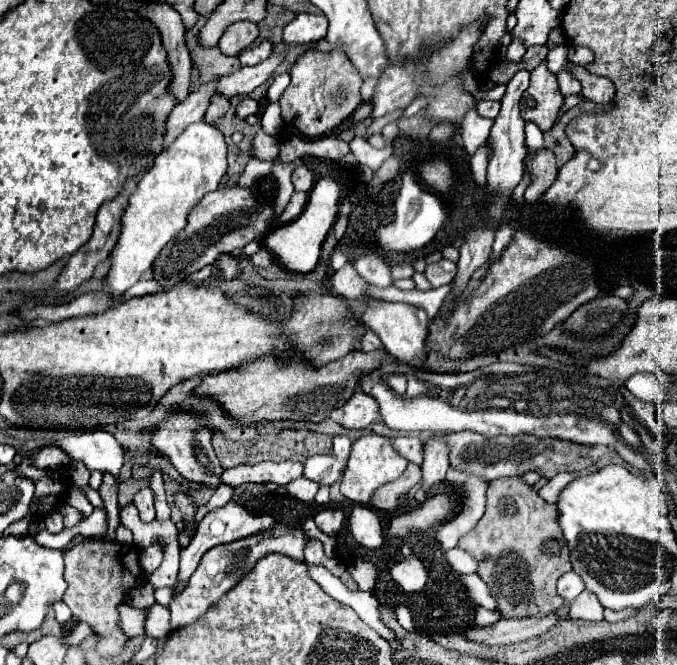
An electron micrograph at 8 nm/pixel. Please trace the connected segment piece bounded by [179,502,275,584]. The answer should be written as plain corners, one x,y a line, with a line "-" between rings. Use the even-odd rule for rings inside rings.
229,502
225,508
219,508
211,514
207,514
199,528
197,528
197,534
193,538
193,542
189,544
189,548
185,548
181,552
181,570
179,570
179,578
181,578
181,584
189,582
189,576
195,572
201,556
211,550
213,546
219,546
219,544
229,544
229,542
235,542
235,540
241,540
241,538
247,538
247,536
253,536
253,534
259,534
259,532
269,532
271,528
275,528
275,520
271,516
255,516
251,512
247,512
245,508
237,506
235,502

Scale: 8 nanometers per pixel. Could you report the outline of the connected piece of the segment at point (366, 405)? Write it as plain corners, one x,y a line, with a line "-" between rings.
355,392
341,410
343,410
343,416
341,416
339,424
347,430
367,428
373,420
379,418
377,402
363,392

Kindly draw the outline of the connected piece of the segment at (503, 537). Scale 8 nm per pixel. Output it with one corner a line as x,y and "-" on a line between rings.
521,478
491,480
487,490
487,510
477,526
459,540
459,548
465,548
479,560
479,576
497,598
497,610
503,616
539,616
541,612
547,614
551,610
563,608
565,600
557,594
555,584
565,572
571,570
571,560
567,540
563,540
563,530
559,528
557,518
559,510
555,508
555,504
547,504
539,496
539,492
535,492
533,486
529,486

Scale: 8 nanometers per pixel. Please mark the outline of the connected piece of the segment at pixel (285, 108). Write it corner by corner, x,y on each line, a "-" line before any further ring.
307,50
291,68
291,84
283,90
279,98
281,116
285,122
297,126
297,130
307,138
321,138
347,120
355,108
361,104
361,84
363,78
355,72
355,66
343,52
319,52

